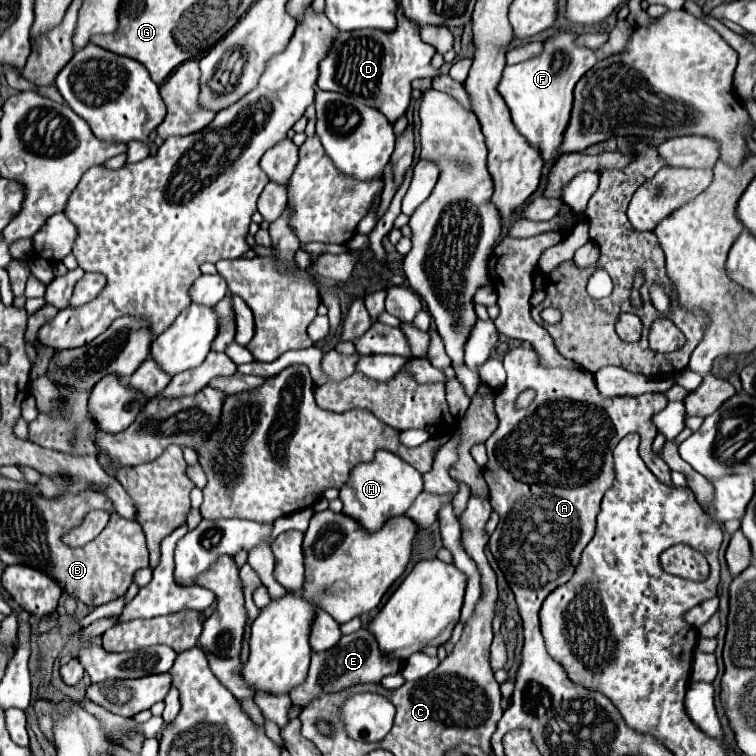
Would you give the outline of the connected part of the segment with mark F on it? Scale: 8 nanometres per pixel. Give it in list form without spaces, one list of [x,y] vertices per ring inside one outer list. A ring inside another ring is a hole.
[[[557,32],[555,36],[547,38],[543,42],[541,54],[523,60],[515,66],[505,66],[503,80],[499,86],[511,110],[513,124],[533,146],[541,150],[545,162],[553,162],[557,156],[557,148],[563,140],[563,132],[569,122],[575,84],[597,62],[593,50],[577,46],[575,38],[577,34],[571,32]]]

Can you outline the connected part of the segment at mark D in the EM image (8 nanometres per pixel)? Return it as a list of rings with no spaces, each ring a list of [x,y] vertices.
[[[401,4],[397,6],[397,26],[389,34],[385,30],[351,30],[339,32],[329,48],[329,56],[319,62],[319,80],[317,86],[321,90],[341,92],[345,96],[355,98],[357,102],[365,102],[367,106],[377,106],[389,122],[395,122],[405,114],[411,100],[411,82],[415,78],[438,77],[439,68],[431,66],[431,58],[435,48],[425,44],[419,36],[417,26],[401,14]]]

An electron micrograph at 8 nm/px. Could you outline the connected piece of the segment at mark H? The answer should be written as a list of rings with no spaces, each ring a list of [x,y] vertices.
[[[379,450],[375,454],[375,460],[369,464],[359,464],[351,472],[349,482],[341,488],[341,502],[343,502],[343,514],[359,522],[365,530],[377,532],[383,528],[383,524],[389,518],[401,516],[409,510],[413,504],[413,498],[421,494],[423,490],[423,476],[413,468],[407,466],[397,454]]]

